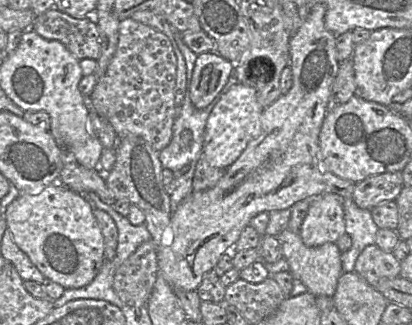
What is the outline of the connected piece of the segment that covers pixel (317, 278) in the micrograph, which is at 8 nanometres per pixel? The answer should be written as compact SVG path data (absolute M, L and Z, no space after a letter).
M285 229L277 239L282 245L283 258L289 264L289 272L295 280L301 281L307 291L315 296L333 297L338 279L343 274L341 263L341 252L339 247L334 243L326 243L317 247L306 246L299 233Z

